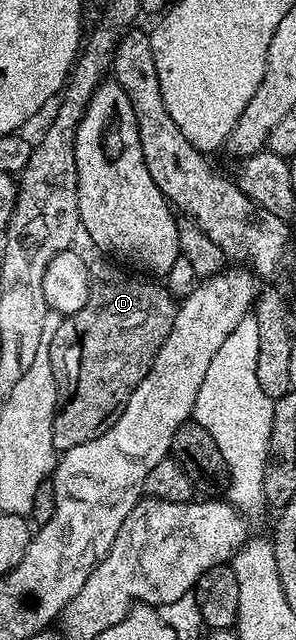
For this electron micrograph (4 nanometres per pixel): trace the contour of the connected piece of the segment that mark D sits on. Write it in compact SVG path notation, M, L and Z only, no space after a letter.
M97 258L101 259L89 263L89 300L71 317L73 340L61 355L59 387L63 392L63 402L53 417L53 448L58 453L95 441L95 437L107 433L107 429L115 425L127 401L131 401L131 393L135 393L139 381L147 377L159 349L163 349L163 341L167 341L167 333L171 333L171 325L175 325L177 316L178 304L170 295L168 286L161 284L160 287L157 284L160 282L148 278L136 279L123 268L108 263L113 262L108 258Z

